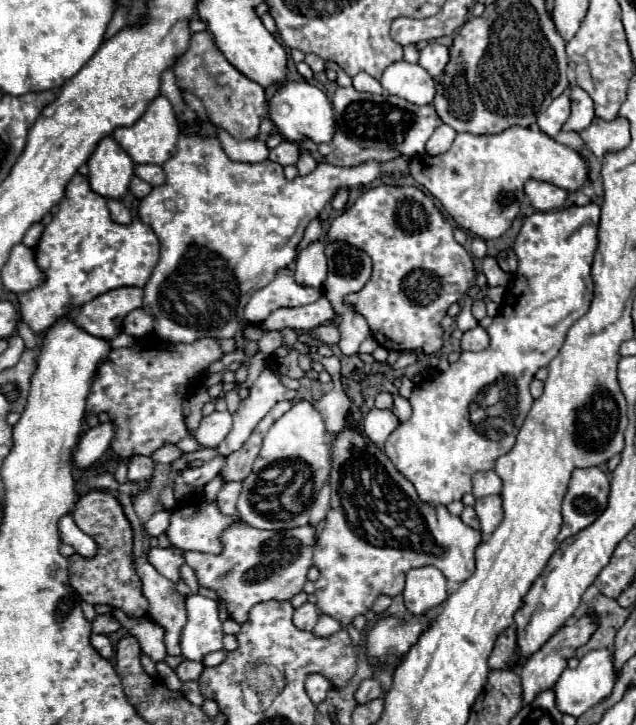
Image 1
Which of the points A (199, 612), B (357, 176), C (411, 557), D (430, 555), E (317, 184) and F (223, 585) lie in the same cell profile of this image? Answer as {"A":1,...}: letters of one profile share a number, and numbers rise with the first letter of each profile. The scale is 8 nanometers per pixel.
{"A":1,"B":2,"C":3,"D":3,"E":2,"F":4}

